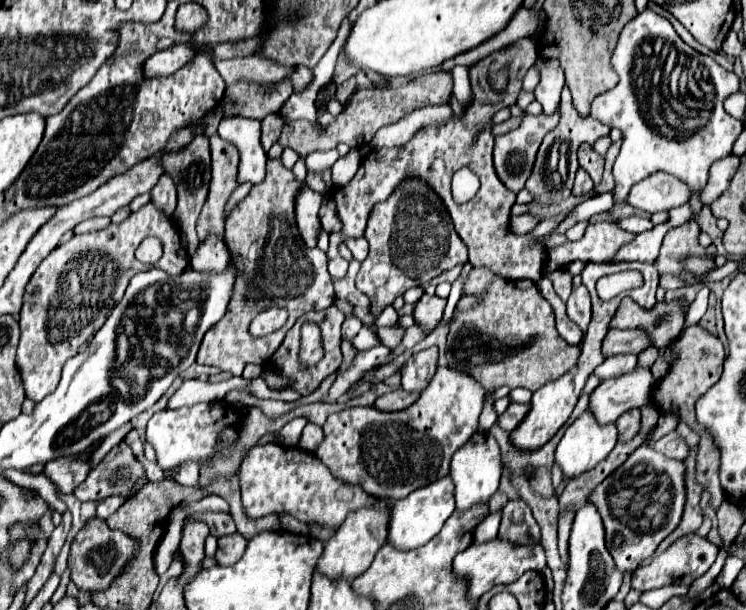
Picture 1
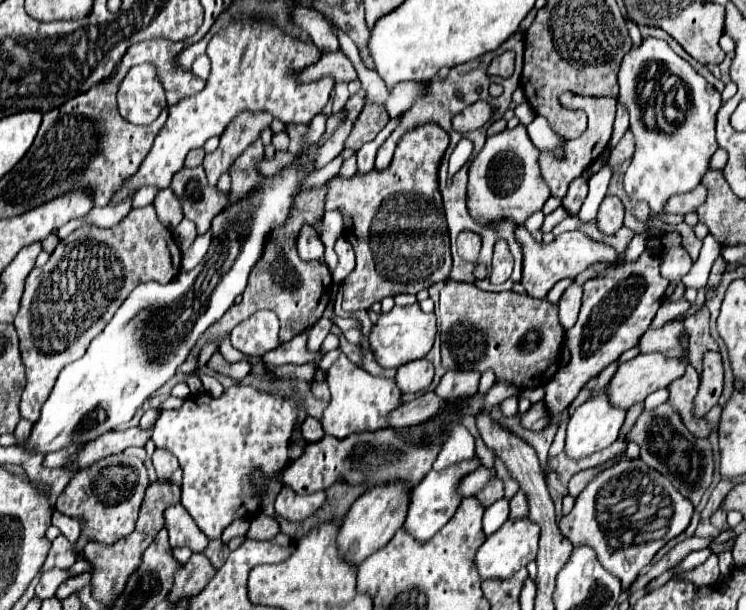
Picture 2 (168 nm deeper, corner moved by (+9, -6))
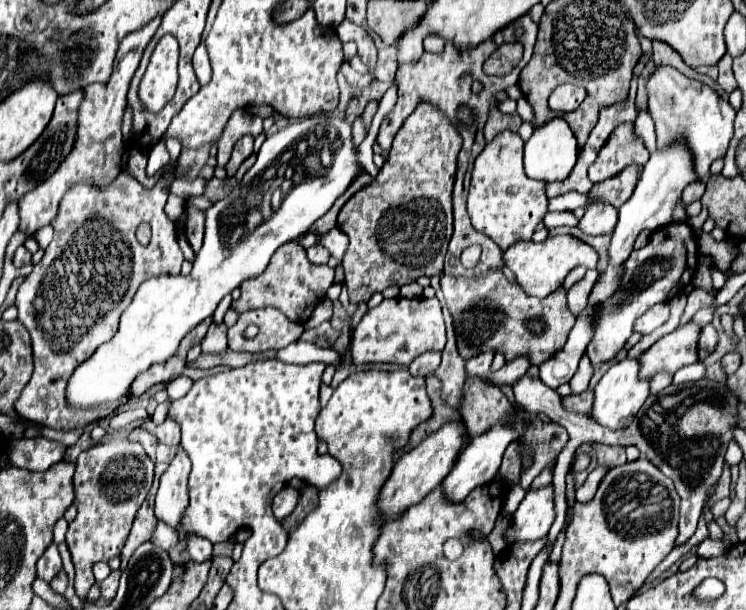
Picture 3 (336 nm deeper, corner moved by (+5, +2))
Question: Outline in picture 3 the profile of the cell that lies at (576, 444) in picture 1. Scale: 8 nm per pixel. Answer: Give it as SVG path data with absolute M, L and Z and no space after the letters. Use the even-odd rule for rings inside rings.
M637 358L633 360L621 360L615 362L599 380L599 384L595 386L595 402L593 408L589 412L589 416L609 428L609 430L623 430L625 426L629 426L629 422L635 418L635 414L639 412L639 408L643 406L643 402L649 396L649 380L639 380L639 362Z

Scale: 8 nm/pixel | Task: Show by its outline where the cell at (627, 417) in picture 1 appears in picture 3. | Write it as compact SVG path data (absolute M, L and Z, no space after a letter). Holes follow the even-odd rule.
M655 374L653 378L651 378L651 394L657 394L659 390L663 390L665 386L669 386L671 384L671 374Z

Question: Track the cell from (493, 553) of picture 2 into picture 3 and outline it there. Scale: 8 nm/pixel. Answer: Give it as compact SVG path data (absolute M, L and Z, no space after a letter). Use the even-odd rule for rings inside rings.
M549 484L541 490L529 490L521 506L511 516L511 522L505 530L503 540L505 544L535 542L547 536L553 520L555 520L553 486Z

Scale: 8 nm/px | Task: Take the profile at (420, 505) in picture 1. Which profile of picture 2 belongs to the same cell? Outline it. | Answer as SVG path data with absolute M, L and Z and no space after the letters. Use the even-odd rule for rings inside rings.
M471 458L471 460L465 460L465 462L459 462L451 468L445 468L441 472L435 472L431 470L415 488L413 488L413 500L409 504L409 514L407 514L407 520L405 520L405 530L409 530L419 542L425 542L429 540L437 530L441 530L455 514L455 510L459 508L463 496L459 494L459 482L477 470L477 466L481 466L481 460L479 458Z

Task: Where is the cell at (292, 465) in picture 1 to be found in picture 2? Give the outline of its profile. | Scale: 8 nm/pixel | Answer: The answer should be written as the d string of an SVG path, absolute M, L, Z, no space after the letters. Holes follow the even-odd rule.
M283 486L275 498L275 512L285 520L305 520L315 510L319 510L323 502L325 502L325 492L301 496Z

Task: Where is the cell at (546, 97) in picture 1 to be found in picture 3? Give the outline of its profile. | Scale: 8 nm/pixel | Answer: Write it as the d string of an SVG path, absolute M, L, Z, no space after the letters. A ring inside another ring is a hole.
M553 118L545 126L535 126L533 136L525 142L525 172L531 178L553 182L569 176L577 160L577 140L569 130L569 124L563 118Z

